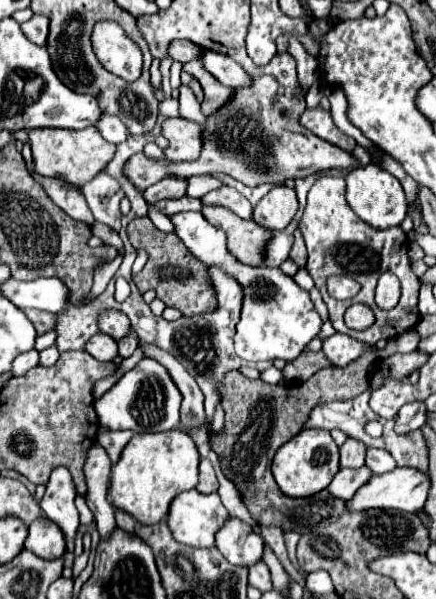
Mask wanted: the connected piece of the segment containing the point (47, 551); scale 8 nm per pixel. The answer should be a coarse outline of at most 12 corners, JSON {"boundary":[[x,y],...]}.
{"boundary":[[42,516],[30,524],[24,546],[54,560],[66,552],[66,538]]}

